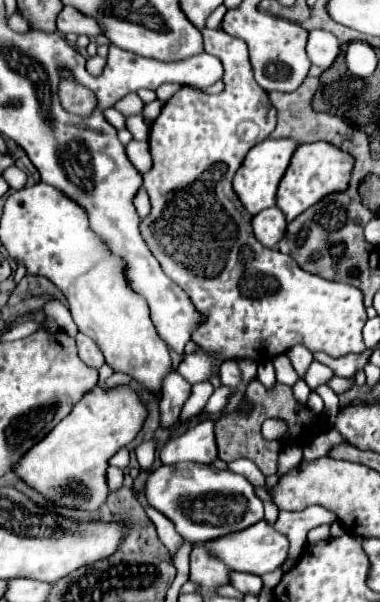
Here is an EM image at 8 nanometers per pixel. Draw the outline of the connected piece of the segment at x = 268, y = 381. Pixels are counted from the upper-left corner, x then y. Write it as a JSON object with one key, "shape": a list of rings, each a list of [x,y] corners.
{"shape":[[[265,362],[265,364],[259,366],[259,370],[257,370],[257,380],[261,380],[261,384],[263,384],[265,388],[269,388],[269,390],[277,384],[277,380],[275,380],[275,370],[273,370],[273,362]]]}

